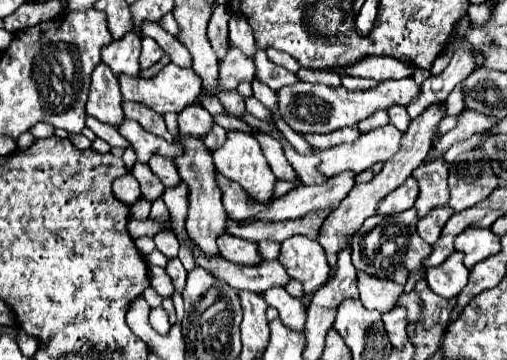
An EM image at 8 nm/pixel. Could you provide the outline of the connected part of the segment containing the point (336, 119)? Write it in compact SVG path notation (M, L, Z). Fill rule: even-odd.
M412 77L400 79L400 81L382 81L374 89L368 89L368 91L348 91L344 87L334 89L326 85L298 81L294 85L288 85L276 91L278 113L270 113L270 119L272 123L276 123L278 117L282 117L296 133L328 133L342 127L352 127L358 121L370 117L374 111L390 109L392 105L406 107L410 99L418 97L418 91L420 87L414 83Z

